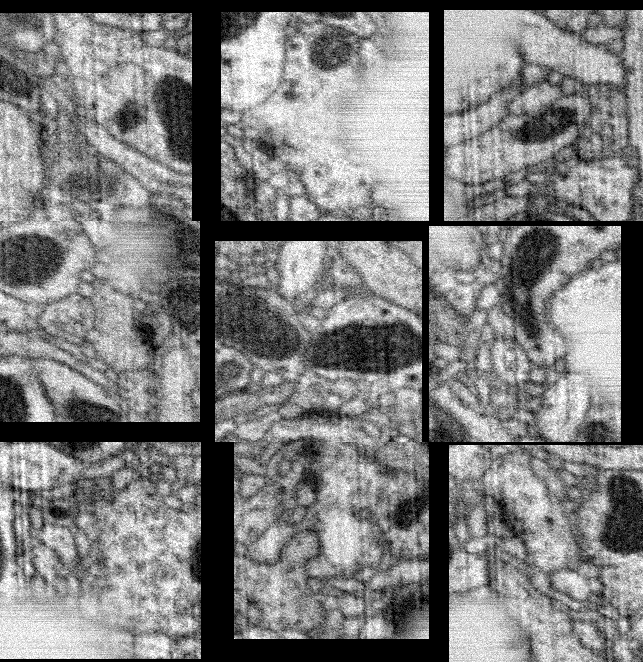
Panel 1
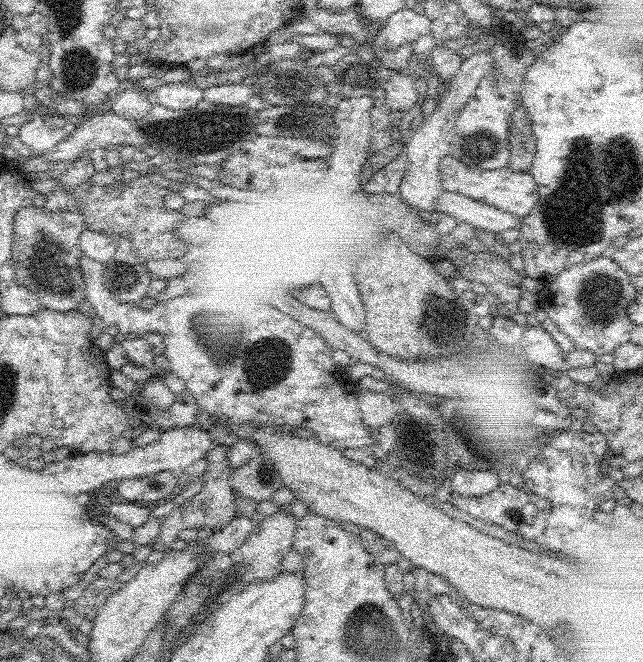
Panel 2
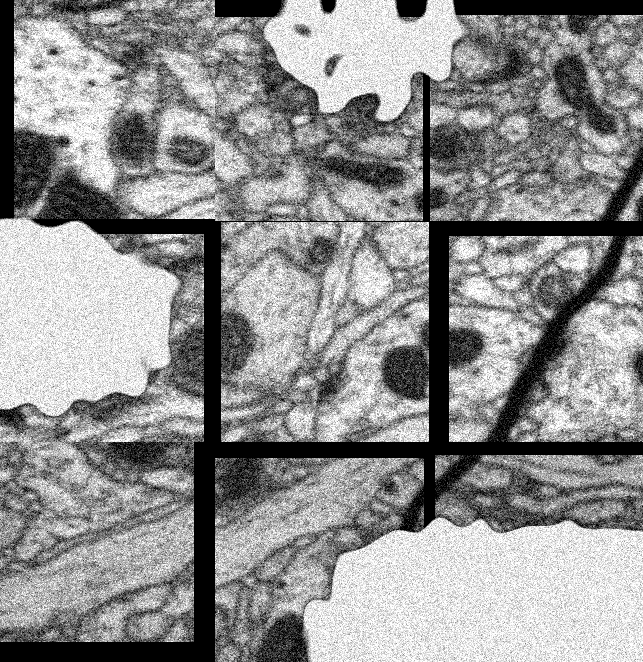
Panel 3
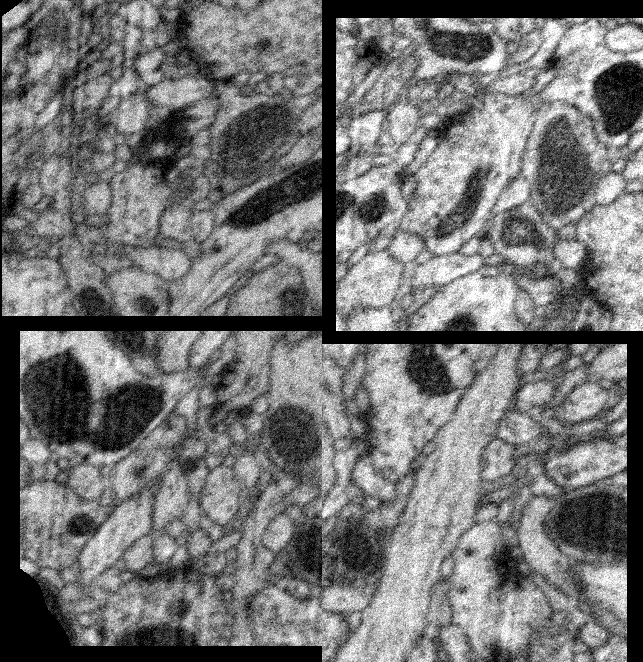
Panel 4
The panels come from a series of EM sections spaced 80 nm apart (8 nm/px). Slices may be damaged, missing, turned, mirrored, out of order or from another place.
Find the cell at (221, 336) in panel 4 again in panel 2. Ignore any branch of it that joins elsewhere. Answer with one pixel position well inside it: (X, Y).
(484, 217)

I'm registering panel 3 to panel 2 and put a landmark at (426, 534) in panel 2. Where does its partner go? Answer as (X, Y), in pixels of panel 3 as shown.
(228, 550)

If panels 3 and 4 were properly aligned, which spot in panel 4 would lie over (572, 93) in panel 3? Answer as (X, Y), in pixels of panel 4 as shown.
(435, 45)

